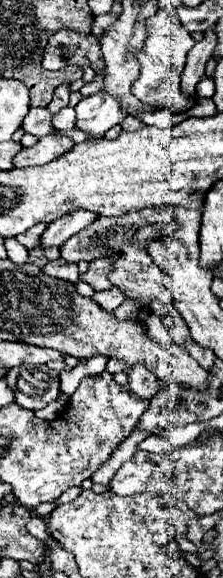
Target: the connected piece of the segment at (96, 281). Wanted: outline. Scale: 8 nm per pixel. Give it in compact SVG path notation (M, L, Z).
M97 258L89 264L89 270L81 274L81 280L91 284L95 290L109 290L113 286L109 282L109 270L113 270L113 262L109 262L109 258Z

